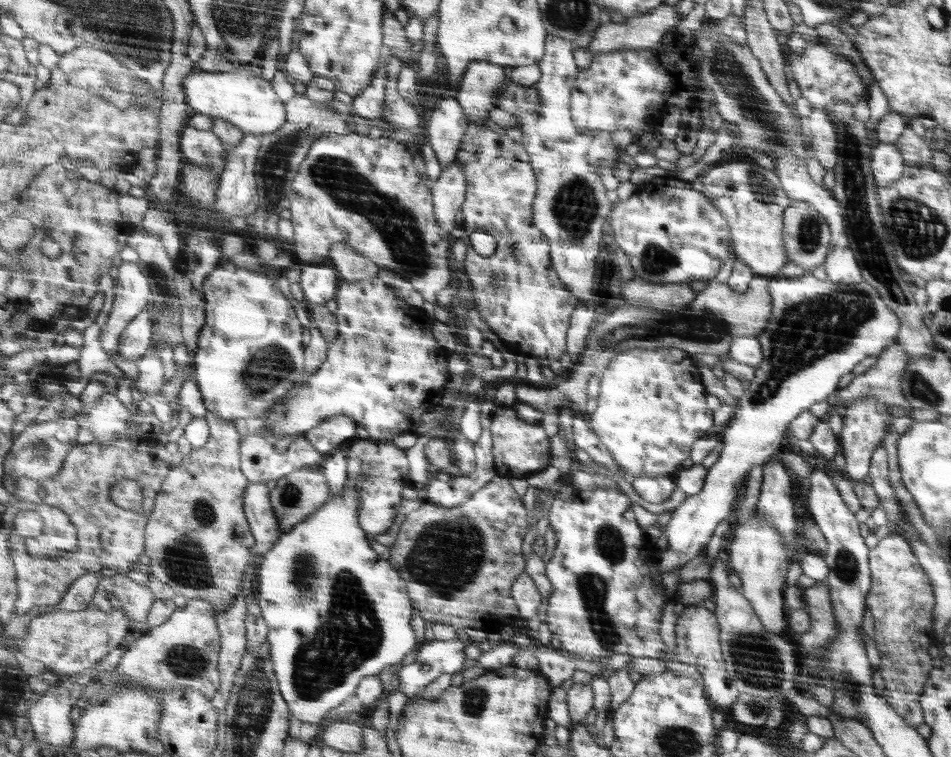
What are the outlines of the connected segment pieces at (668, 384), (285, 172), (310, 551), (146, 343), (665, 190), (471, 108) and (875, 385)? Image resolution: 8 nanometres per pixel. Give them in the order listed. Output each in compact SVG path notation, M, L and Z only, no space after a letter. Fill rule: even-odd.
M678 347L654 348L654 350L630 350L614 356L614 361L602 371L599 379L598 407L590 416L590 426L608 448L618 468L634 476L670 476L690 454L696 444L712 428L712 412L704 402L704 390L700 372L694 366L690 353Z
M298 88L294 97L285 103L288 117L281 128L273 133L260 135L260 148L254 165L255 180L260 207L265 208L269 213L278 215L281 210L289 208L292 180L299 172L300 165L304 162L314 140L326 134L344 136L356 132L351 104L343 104L336 98L328 103L331 106L322 102L313 102L302 88Z
M347 478L344 492L338 497L330 496L329 500L314 513L303 521L301 525L290 529L290 533L282 533L273 549L262 556L261 566L258 568L258 596L256 603L260 606L262 619L269 626L268 645L270 645L270 659L272 660L274 675L279 686L279 691L289 705L294 718L302 722L321 722L332 708L340 706L345 700L357 692L357 686L362 678L382 673L386 668L395 666L400 662L406 662L409 655L413 655L418 644L416 635L412 629L412 600L408 594L408 584L401 578L401 574L394 570L392 564L382 561L370 547L365 536L365 531L360 526L358 519L358 490L354 486L356 480Z
M150 304L140 312L122 335L120 354L124 360L138 363L144 357L144 352L150 349L153 342L153 321L150 314Z
M644 183L628 199L619 201L610 214L610 226L614 240L622 252L628 255L632 263L634 276L656 284L686 283L686 280L714 278L722 262L726 260L726 244L730 232L722 214L704 198L700 192L693 190L689 184L683 187Z
M474 60L462 80L457 99L470 124L487 128L486 119L497 108L500 90L508 81L506 70L498 64Z
M896 340L893 345L890 345L884 352L877 355L876 363L868 371L855 376L848 386L839 389L837 394L834 394L834 398L827 398L829 403L828 410L836 409L837 405L842 405L846 408L856 397L874 397L881 404L902 406L905 411L910 412L913 409L910 408L910 403L904 397L904 391L902 391L901 387L902 376L904 376L906 364L908 364L908 359L906 358L908 358L908 353L904 351L904 347Z

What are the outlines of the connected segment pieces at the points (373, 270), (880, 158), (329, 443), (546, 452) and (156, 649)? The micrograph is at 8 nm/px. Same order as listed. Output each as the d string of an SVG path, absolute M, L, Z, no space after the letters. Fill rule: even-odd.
M337 242L329 253L328 262L338 271L340 279L348 282L376 278L379 266L350 245Z
M878 143L871 156L871 172L877 187L888 187L897 182L904 169L904 156L895 143Z
M334 415L322 421L314 429L303 434L320 451L336 450L336 444L342 444L350 438L356 438L356 419L344 415Z
M496 408L492 412L492 436L494 436L494 450L492 450L494 469L498 476L506 478L526 478L528 472L546 468L550 464L550 444L548 436L544 434L542 426L532 426L519 418L516 410L510 408Z
M192 599L186 608L178 608L165 623L134 642L117 666L117 673L128 682L144 684L151 688L194 689L213 699L222 687L222 673L219 668L222 632L219 622L216 621L217 613L220 613L220 610L209 601Z

